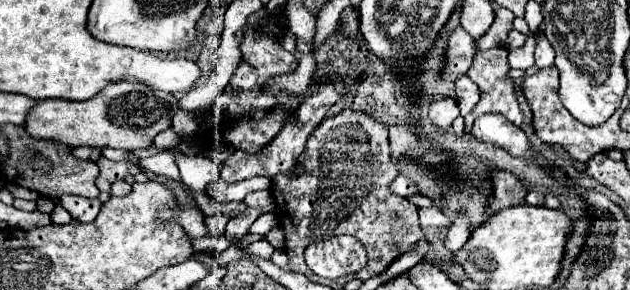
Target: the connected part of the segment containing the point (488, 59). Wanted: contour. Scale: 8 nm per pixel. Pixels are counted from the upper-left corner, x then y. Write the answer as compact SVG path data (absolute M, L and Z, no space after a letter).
M496 47L496 49L490 49L490 51L478 51L472 59L472 65L468 69L468 77L480 87L480 95L482 99L478 101L478 105L474 107L474 111L466 117L466 135L464 135L464 141L470 141L470 129L472 129L472 123L474 119L480 115L480 113L500 113L504 115L510 123L514 125L522 125L522 111L520 111L520 105L518 105L518 99L516 99L516 91L514 91L514 79L508 77L508 71L510 71L510 65L508 65L508 51L504 47Z

